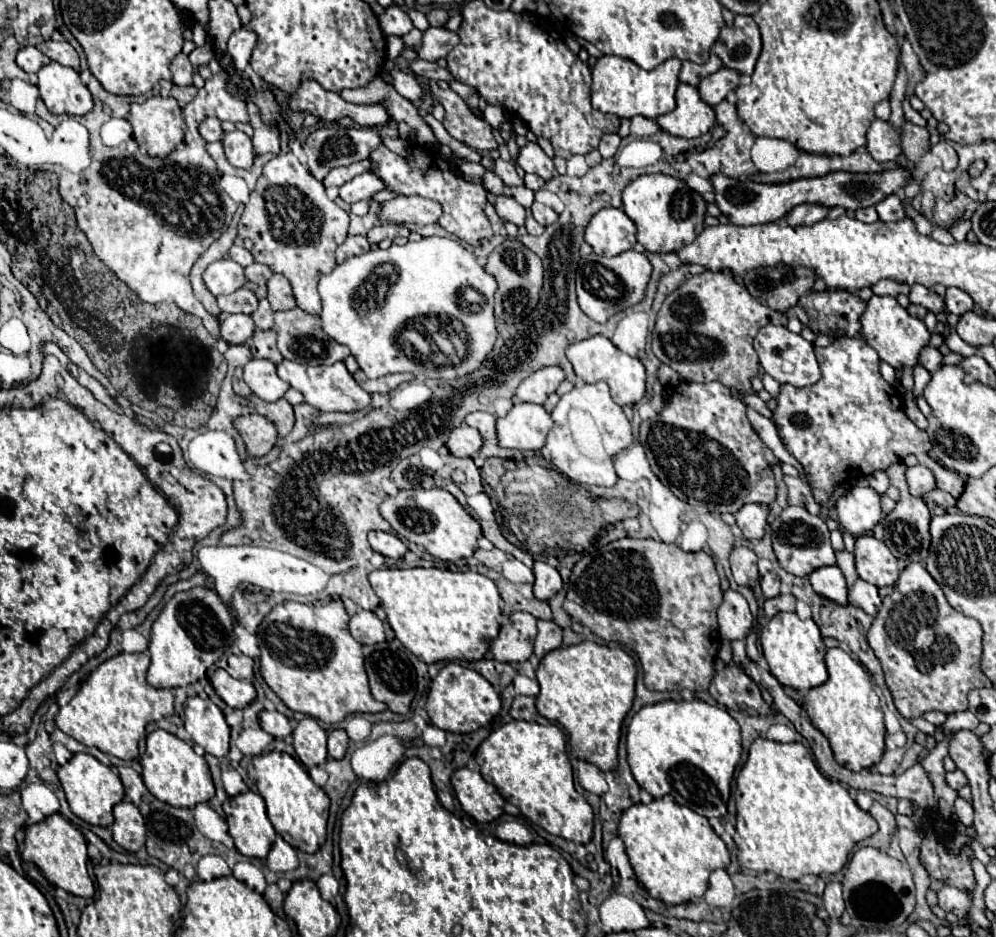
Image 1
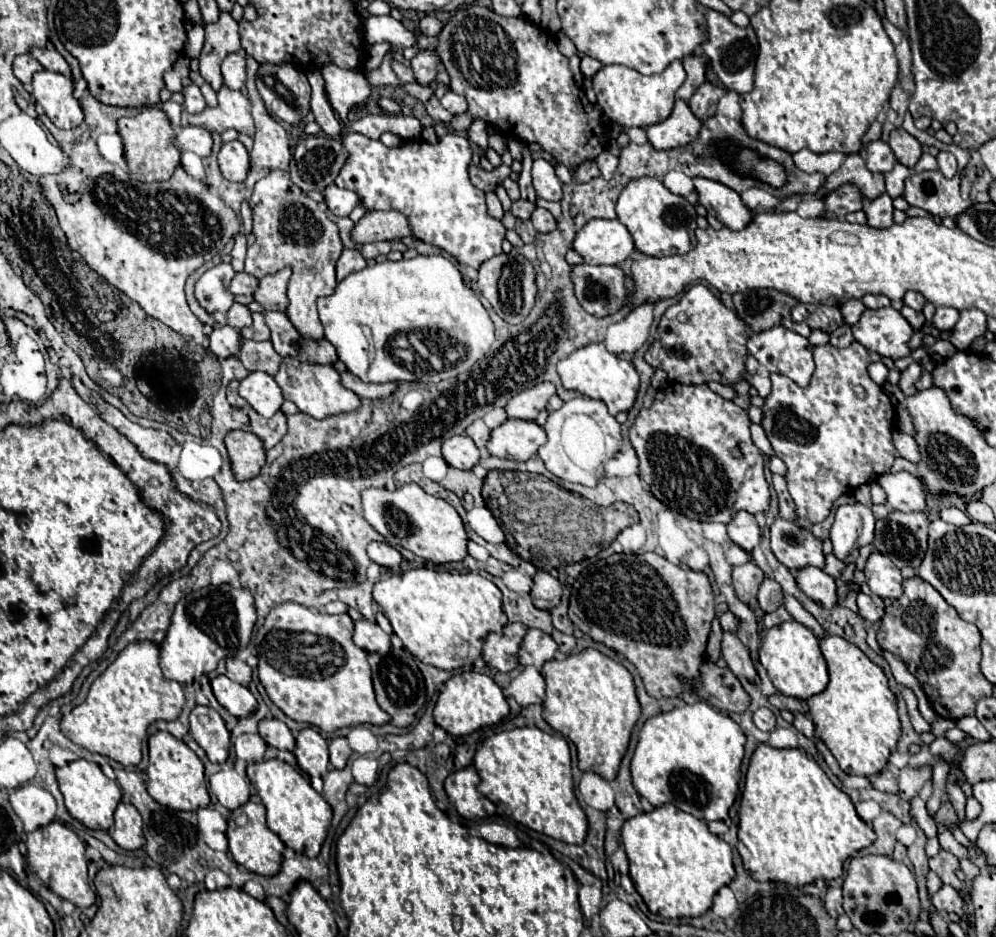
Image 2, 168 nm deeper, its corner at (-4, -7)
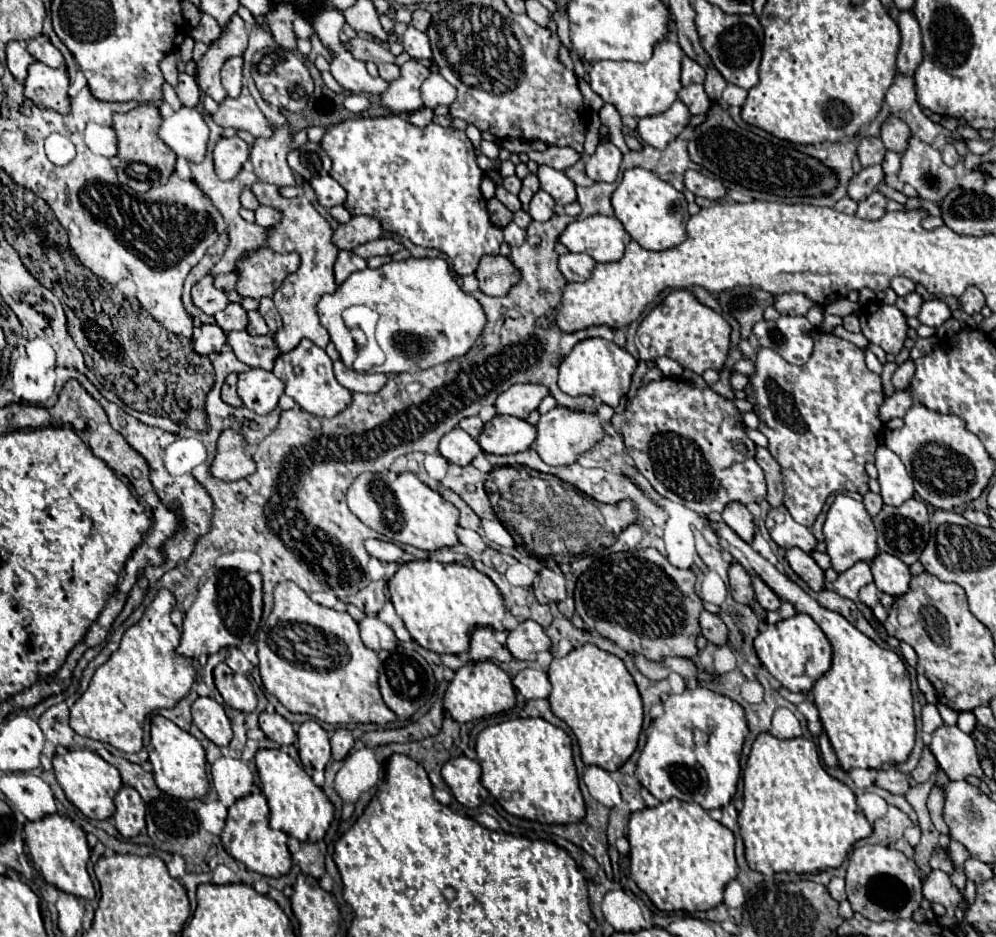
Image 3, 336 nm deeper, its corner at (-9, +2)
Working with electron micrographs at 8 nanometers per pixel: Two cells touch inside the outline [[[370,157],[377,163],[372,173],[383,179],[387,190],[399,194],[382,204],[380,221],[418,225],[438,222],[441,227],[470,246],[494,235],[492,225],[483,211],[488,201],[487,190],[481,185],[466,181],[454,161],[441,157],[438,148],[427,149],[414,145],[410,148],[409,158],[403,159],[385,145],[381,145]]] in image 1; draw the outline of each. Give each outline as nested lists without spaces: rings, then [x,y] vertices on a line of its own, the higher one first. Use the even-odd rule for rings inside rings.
[[[381,145],[370,157],[377,163],[372,173],[383,179],[387,184],[387,190],[395,191],[399,195],[417,195],[438,202],[443,207],[439,225],[449,233],[453,233],[459,240],[471,246],[494,235],[492,225],[483,211],[488,201],[487,190],[481,185],[466,181],[454,161],[441,157],[438,148],[427,149],[414,145],[410,148],[409,158],[403,159],[385,145]]]
[[[399,195],[382,205],[380,221],[388,223],[429,225],[437,223],[443,215],[438,202],[417,195]]]

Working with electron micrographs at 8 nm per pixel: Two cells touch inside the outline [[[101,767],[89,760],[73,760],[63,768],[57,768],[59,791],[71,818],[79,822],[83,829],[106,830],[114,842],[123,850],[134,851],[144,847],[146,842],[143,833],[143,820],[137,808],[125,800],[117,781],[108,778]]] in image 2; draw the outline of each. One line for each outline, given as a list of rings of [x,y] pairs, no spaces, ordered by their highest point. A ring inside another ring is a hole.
[[[73,760],[65,764],[63,768],[57,768],[57,782],[59,791],[64,798],[64,804],[71,818],[79,822],[83,829],[106,830],[112,829],[114,823],[114,813],[118,804],[123,801],[122,790],[117,781],[108,778],[101,767],[89,760]]]
[[[123,799],[114,813],[114,823],[108,834],[123,850],[134,851],[144,847],[143,820],[137,808]]]

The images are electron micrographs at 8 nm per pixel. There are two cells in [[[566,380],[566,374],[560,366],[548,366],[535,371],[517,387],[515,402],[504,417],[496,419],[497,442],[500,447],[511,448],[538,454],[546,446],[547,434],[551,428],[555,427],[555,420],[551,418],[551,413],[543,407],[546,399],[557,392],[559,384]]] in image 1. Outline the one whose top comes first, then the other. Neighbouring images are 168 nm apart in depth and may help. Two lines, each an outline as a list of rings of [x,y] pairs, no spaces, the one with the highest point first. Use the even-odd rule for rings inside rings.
[[[543,367],[519,384],[515,400],[543,404],[552,393],[557,392],[557,388],[563,380],[566,380],[566,374],[562,367]]]
[[[515,400],[504,417],[496,419],[497,442],[500,447],[538,454],[546,446],[547,434],[555,420],[543,404]]]

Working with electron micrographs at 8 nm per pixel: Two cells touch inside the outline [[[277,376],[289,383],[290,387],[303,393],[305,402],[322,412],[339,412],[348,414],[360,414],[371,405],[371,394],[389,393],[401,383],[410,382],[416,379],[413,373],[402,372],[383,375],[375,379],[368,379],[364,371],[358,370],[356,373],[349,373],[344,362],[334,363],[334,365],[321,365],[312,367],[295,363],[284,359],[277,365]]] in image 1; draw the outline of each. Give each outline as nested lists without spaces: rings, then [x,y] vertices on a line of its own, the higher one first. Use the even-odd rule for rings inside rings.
[[[284,359],[277,365],[277,376],[289,383],[290,387],[301,391],[305,402],[322,412],[360,414],[371,405],[371,394],[355,382],[353,374],[349,373],[344,362],[312,367]]]
[[[362,370],[353,373],[353,377],[355,378],[355,382],[360,385],[361,389],[370,394],[389,393],[396,387],[399,387],[401,383],[406,383],[406,381],[410,382],[416,379],[416,376],[409,372],[394,373],[383,375],[375,379],[368,379]]]

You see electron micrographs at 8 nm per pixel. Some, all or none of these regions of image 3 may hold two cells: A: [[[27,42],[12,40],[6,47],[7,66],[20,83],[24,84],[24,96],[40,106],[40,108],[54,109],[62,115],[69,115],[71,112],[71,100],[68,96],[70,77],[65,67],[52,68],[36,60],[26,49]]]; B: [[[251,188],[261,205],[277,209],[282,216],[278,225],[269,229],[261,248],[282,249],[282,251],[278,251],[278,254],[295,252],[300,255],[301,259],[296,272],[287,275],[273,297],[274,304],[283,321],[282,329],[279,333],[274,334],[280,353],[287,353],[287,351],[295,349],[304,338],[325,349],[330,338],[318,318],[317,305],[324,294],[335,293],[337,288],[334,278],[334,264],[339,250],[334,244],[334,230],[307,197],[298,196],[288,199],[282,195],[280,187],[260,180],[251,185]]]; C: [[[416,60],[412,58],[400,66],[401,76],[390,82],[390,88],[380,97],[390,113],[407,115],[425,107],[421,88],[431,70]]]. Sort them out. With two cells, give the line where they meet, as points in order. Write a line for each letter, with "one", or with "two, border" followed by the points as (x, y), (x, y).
A: two, border (37, 60), (27, 67), (27, 74), (23, 83)
B: one
C: one

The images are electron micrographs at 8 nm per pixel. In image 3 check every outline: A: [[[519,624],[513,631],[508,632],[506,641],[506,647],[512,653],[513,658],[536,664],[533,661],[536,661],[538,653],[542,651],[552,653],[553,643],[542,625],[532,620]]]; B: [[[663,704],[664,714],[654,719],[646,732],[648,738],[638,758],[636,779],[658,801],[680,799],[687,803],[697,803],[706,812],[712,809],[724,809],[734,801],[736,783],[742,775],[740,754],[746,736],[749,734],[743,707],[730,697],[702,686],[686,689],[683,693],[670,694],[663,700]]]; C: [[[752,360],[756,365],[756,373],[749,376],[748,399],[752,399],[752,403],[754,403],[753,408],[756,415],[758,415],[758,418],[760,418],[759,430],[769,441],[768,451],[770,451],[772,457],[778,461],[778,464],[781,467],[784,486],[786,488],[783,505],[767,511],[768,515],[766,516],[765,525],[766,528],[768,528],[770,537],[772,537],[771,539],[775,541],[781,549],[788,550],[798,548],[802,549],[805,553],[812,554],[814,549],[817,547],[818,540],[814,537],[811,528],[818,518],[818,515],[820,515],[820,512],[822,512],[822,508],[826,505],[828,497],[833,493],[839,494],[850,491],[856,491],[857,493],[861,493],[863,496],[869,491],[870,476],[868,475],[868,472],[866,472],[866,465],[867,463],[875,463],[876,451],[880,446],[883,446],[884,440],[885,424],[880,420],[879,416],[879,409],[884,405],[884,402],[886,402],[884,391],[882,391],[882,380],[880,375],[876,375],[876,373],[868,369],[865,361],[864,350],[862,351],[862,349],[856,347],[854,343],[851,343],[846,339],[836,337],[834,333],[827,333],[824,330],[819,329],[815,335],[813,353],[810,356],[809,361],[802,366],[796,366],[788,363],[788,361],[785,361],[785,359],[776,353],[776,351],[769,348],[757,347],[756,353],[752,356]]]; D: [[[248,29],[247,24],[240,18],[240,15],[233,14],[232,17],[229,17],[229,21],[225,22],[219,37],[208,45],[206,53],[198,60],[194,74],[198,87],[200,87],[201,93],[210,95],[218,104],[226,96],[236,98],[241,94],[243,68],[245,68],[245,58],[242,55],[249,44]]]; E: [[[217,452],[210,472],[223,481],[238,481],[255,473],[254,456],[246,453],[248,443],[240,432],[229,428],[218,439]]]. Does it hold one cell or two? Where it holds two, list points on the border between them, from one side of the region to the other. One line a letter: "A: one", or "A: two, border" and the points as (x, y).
A: one
B: one
C: two, border (783, 503), (787, 511), (798, 522), (810, 528)
D: two, border (241, 55), (230, 56), (221, 67), (220, 80), (227, 95)
E: one

